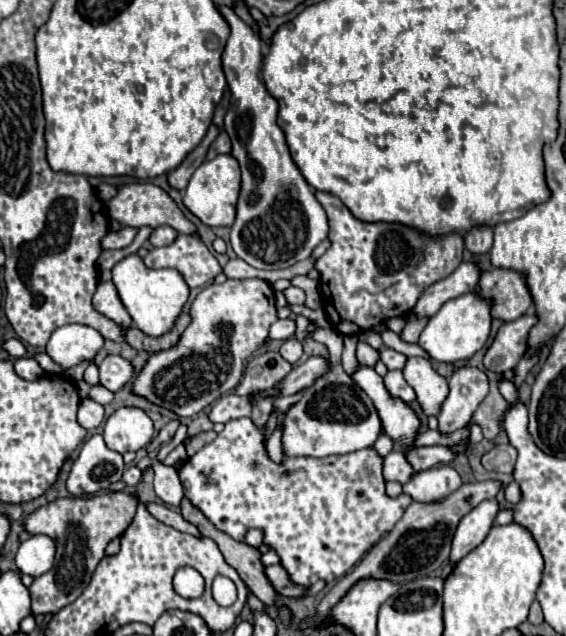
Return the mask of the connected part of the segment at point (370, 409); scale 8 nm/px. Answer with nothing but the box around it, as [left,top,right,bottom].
[283,328,381,456]

